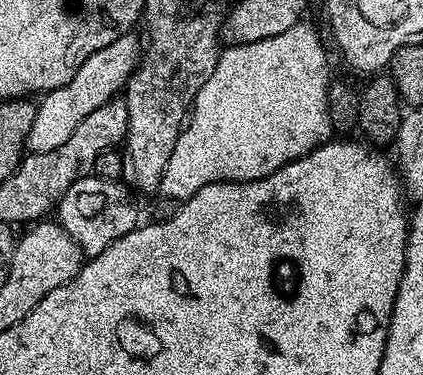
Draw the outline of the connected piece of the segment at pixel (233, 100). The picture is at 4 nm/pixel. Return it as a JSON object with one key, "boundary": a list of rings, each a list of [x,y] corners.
{"boundary":[[[303,21],[292,25],[285,33],[280,33],[280,37],[264,37],[264,41],[252,41],[251,43],[241,43],[235,47],[227,46],[219,54],[216,69],[212,69],[212,77],[204,81],[200,93],[196,93],[193,108],[188,116],[188,122],[178,133],[176,149],[172,149],[172,157],[168,157],[168,165],[164,165],[164,177],[160,188],[161,194],[167,199],[185,201],[191,199],[200,189],[204,189],[213,183],[247,183],[253,179],[267,179],[276,169],[280,169],[286,163],[296,161],[304,157],[313,147],[318,147],[327,142],[331,134],[330,114],[326,106],[328,105],[328,89],[332,82],[330,67],[326,64],[326,51],[322,48],[322,39]]]}

